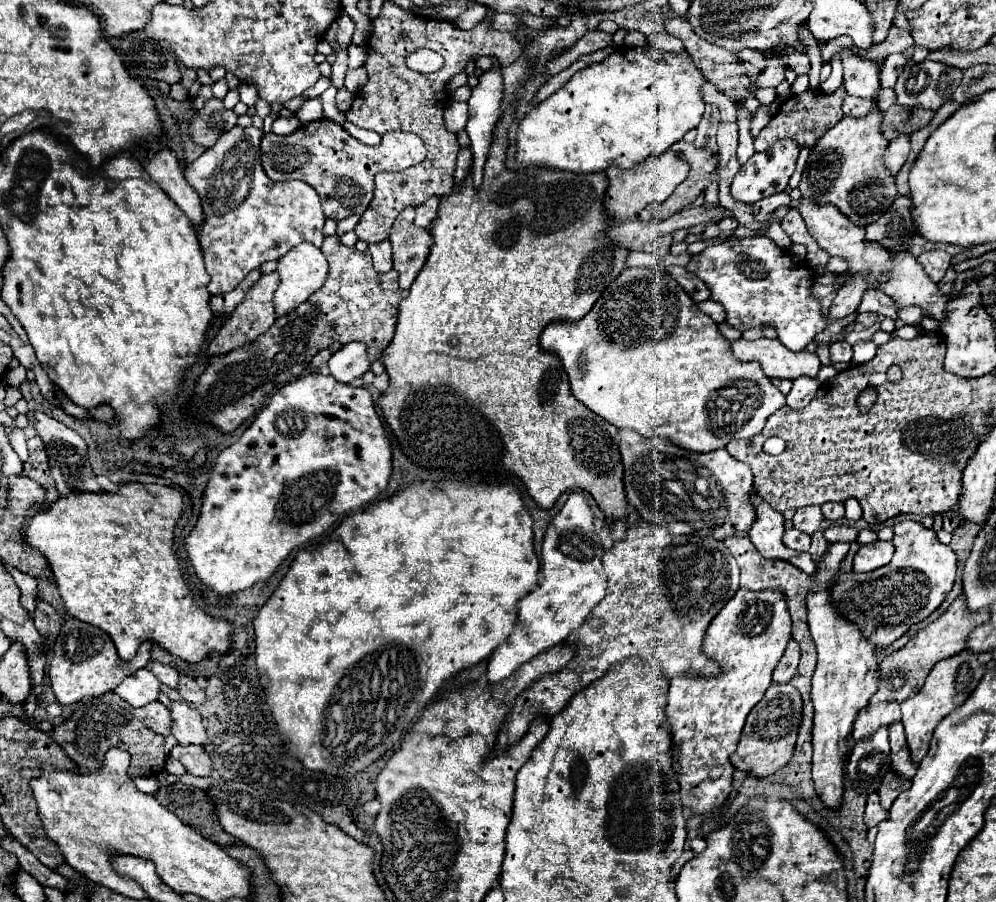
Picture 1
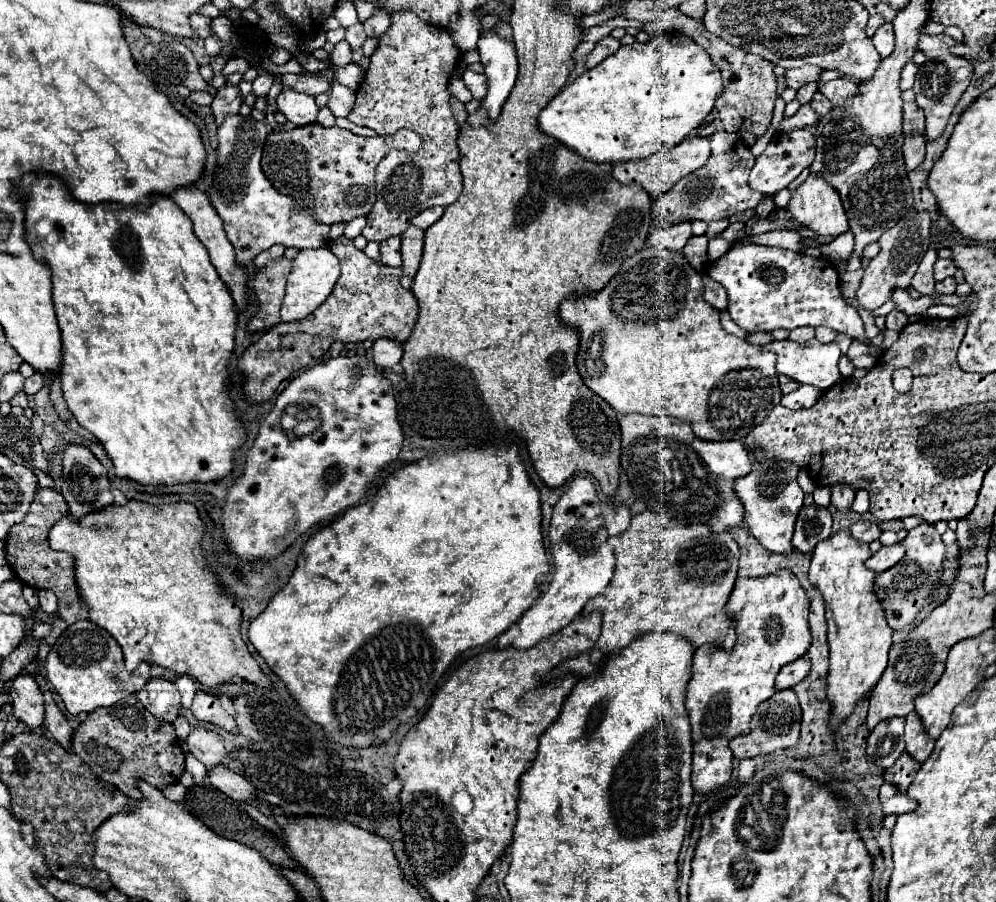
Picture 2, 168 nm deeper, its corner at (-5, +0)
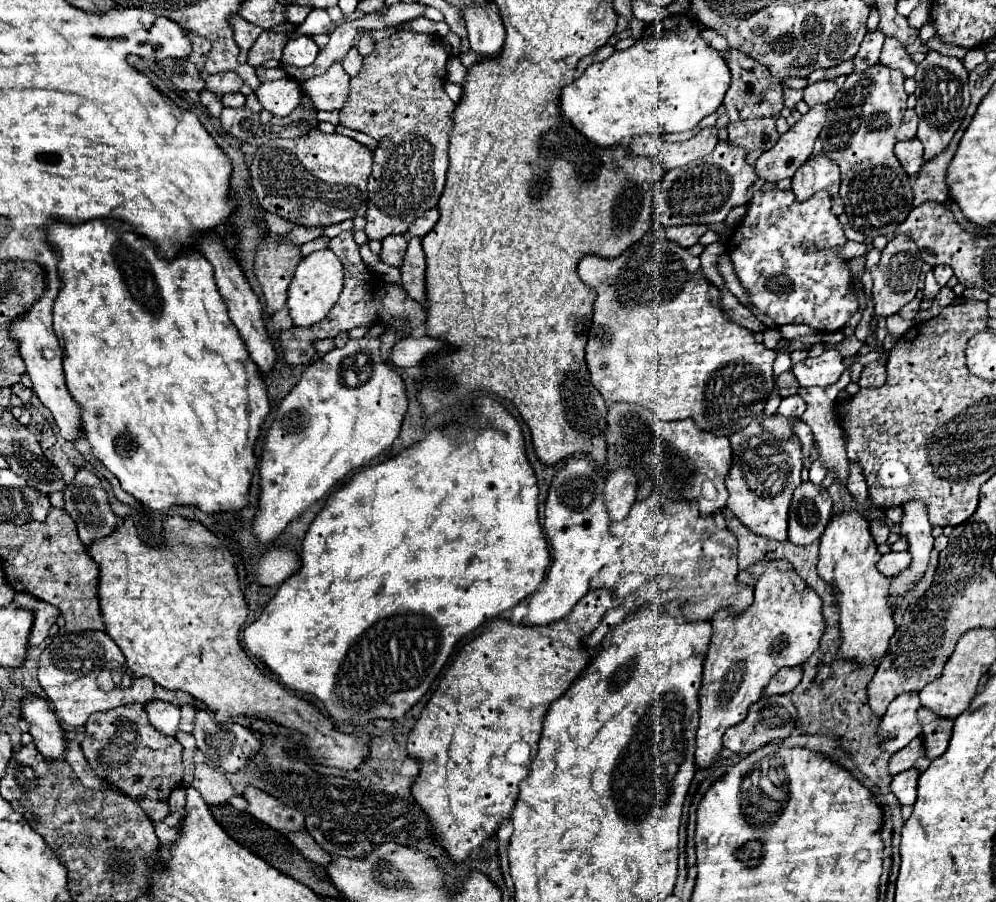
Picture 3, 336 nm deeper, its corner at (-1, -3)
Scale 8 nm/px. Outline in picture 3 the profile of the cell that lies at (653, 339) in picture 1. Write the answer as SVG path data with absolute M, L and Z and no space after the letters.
M648 231L644 239L616 259L586 255L578 263L584 285L596 291L592 329L586 345L586 365L592 385L606 403L634 403L652 411L660 421L692 419L702 431L730 437L760 415L774 389L774 349L756 343L752 331L734 325L720 309L718 287L700 275L700 259L668 241L662 231Z

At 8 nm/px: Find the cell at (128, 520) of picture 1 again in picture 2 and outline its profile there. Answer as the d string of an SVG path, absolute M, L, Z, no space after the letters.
M130 500L124 506L110 506L110 508L104 508L100 512L94 512L90 516L84 516L80 522L72 520L70 516L64 516L50 530L50 546L54 550L64 550L64 552L68 552L68 554L74 556L74 560L76 560L76 582L78 582L80 596L82 596L84 604L90 606L90 620L94 624L98 624L100 628L108 630L114 636L114 640L120 644L120 648L124 652L124 662L126 662L126 670L128 672L134 672L140 662L148 662L148 664L158 664L162 668L174 670L176 674L186 674L186 676L198 680L200 684L204 684L208 688L230 684L230 682L234 682L236 676L240 680L244 680L244 682L252 682L252 684L262 686L262 688L272 688L272 680L260 670L258 662L252 658L252 654L248 652L248 646L244 644L244 640L240 636L240 620L242 620L240 602L218 584L216 574L212 572L212 568L208 566L208 562L206 562L204 554L202 554L202 544L200 542L204 538L204 528L206 526L200 520L200 514L198 514L198 510L196 510L194 504L176 502L176 504L154 506L154 504L148 504L148 502Z

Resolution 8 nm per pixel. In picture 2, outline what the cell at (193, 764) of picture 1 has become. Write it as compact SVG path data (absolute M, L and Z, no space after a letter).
M220 766L220 768L212 768L210 770L212 776L208 776L208 782L212 786L216 786L218 790L222 790L224 794L228 794L232 800L238 802L254 802L256 800L256 788L240 774Z

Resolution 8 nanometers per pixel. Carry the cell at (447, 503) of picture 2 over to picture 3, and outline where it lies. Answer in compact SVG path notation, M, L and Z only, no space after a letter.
M488 397L478 401L478 413L490 415L490 429L468 429L460 439L454 439L454 435L446 435L442 429L436 429L424 441L404 449L398 457L358 471L342 489L332 493L326 507L318 513L302 541L300 569L280 585L278 593L270 599L262 615L244 629L246 649L262 663L266 663L278 675L278 681L288 689L318 697L334 723L358 725L370 723L374 717L404 717L404 713L410 711L422 699L422 695L426 695L436 675L448 661L454 645L464 635L472 633L484 621L500 617L504 611L516 607L522 599L536 593L546 577L550 553L538 521L538 485L524 453L524 437L520 425L510 413L506 413Z

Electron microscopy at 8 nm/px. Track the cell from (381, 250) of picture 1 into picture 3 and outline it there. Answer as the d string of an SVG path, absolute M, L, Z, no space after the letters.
M388 235L388 237L382 241L380 259L382 259L386 265L400 267L402 257L404 257L404 251L406 251L406 243L408 243L408 237L406 237L406 235Z

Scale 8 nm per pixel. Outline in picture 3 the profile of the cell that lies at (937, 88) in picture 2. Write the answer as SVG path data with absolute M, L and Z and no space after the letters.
M930 51L926 59L916 69L916 113L920 117L918 123L918 139L924 145L924 159L932 159L950 143L952 135L960 127L960 121L966 115L966 107L970 103L968 93L968 71L956 57L946 57L938 51Z

